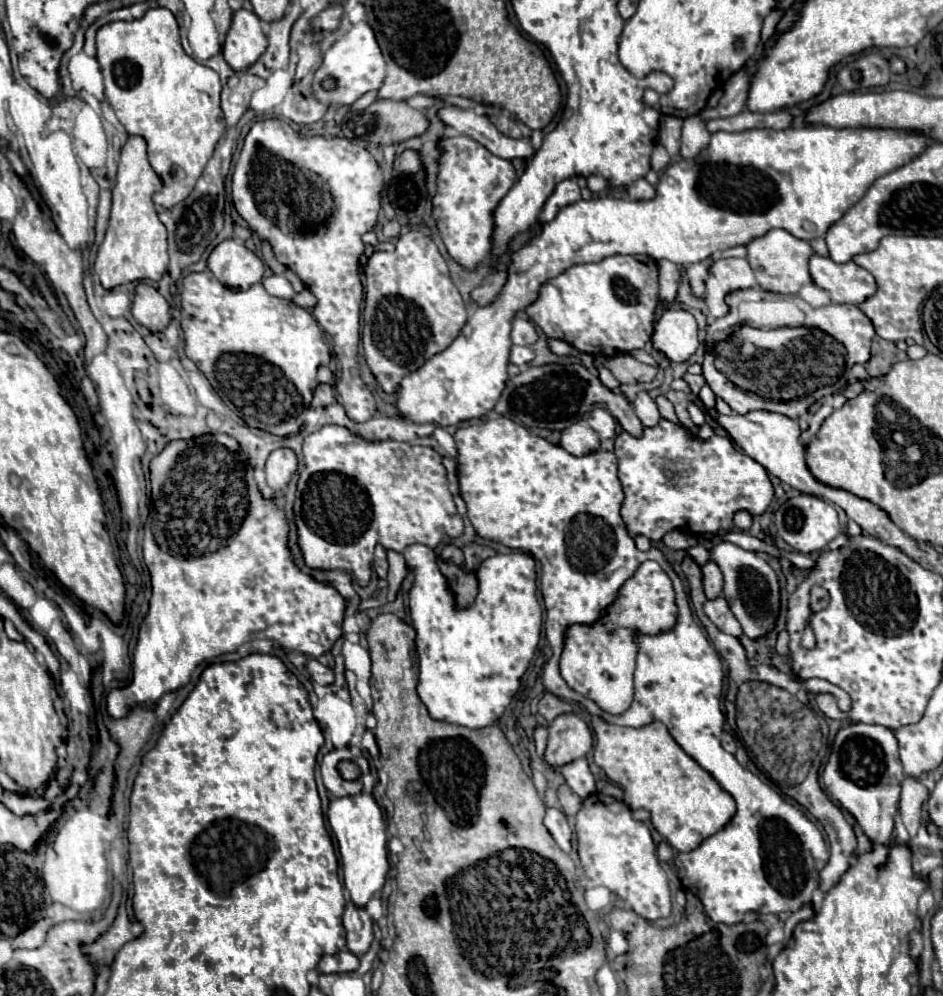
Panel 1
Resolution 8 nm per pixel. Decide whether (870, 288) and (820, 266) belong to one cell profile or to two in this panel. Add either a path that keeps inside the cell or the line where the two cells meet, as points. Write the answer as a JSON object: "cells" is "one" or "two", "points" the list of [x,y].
{"cells":"one","points":[[858,289],[836,273]]}

